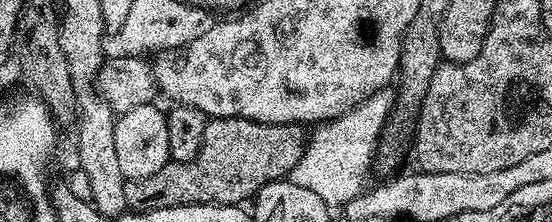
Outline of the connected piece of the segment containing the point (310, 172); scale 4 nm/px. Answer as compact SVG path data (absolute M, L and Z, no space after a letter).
M388 91L371 94L350 112L344 112L337 119L322 123L317 133L308 137L305 153L294 166L291 178L307 190L315 190L319 198L330 206L344 206L359 195L366 187L365 175L373 164L373 156L378 155L379 141L391 120L395 100Z

